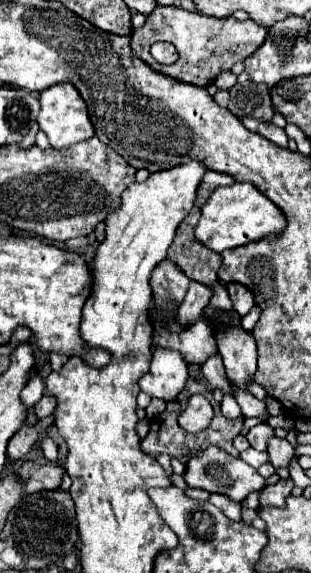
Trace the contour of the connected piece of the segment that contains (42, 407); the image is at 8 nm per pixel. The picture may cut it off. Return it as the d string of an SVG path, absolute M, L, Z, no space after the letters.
M45 394L45 396L35 404L35 414L37 414L37 418L51 416L51 414L53 414L53 410L55 410L55 406L57 406L55 398L53 398L53 396L49 396L49 394Z

